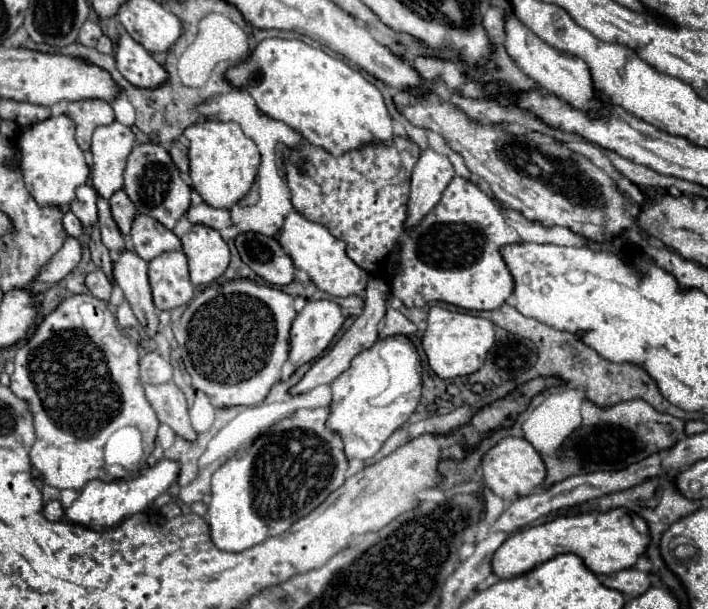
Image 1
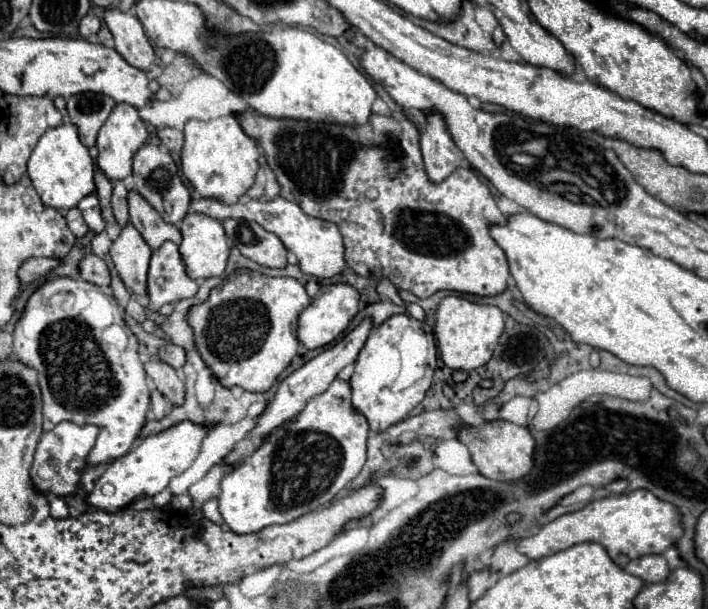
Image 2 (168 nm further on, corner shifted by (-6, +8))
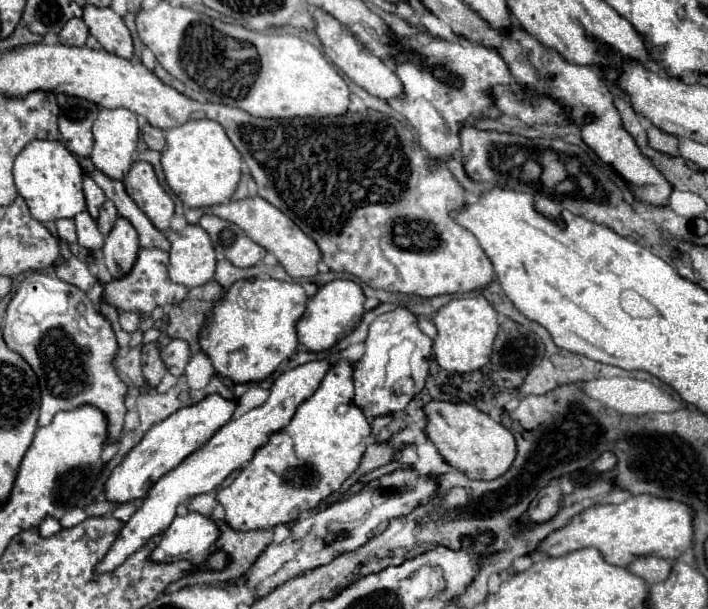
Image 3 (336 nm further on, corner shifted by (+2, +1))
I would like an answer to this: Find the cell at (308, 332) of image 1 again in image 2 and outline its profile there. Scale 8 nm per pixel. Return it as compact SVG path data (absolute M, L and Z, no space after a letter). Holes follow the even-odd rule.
M328 285L322 287L318 291L318 295L310 301L310 305L300 313L298 319L298 341L306 347L306 349L316 349L316 347L324 347L328 343L332 343L340 333L344 333L344 329L348 327L348 323L352 321L352 317L358 313L358 291L350 285Z

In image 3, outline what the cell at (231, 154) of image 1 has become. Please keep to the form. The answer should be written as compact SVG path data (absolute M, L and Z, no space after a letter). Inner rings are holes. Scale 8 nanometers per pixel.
M192 120L166 132L166 152L160 158L166 184L188 208L208 208L224 204L240 182L242 158L232 146L224 128L214 120Z

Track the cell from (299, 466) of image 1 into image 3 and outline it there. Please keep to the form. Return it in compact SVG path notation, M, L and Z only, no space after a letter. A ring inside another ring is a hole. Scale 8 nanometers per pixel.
M338 360L330 366L318 390L298 406L290 424L272 432L268 442L240 470L238 478L218 490L216 500L226 510L226 524L242 532L260 530L264 526L292 522L302 512L316 508L358 468L370 442L370 430L364 412L354 406L352 364ZM340 404L348 404L346 414L338 412Z

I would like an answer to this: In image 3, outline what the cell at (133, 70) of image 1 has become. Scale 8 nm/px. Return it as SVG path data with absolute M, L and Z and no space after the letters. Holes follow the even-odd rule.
M84 6L82 20L86 22L92 36L98 38L106 52L112 52L120 58L130 60L134 56L132 36L124 24L124 20L110 8L98 6Z

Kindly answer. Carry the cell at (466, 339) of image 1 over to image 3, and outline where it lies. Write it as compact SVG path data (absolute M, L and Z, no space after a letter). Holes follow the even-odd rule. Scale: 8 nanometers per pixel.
M484 296L450 300L446 306L438 310L434 324L438 328L438 338L434 340L434 354L442 370L464 374L464 372L474 372L490 362L492 344L498 332L498 322L496 322L496 310Z

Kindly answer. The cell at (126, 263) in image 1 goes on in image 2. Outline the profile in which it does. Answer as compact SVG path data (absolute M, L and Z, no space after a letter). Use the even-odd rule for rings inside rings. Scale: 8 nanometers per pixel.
M128 223L120 237L112 243L110 257L116 265L118 275L122 277L124 285L132 289L136 295L146 297L148 295L148 263L150 263L150 247L142 239L142 235Z

